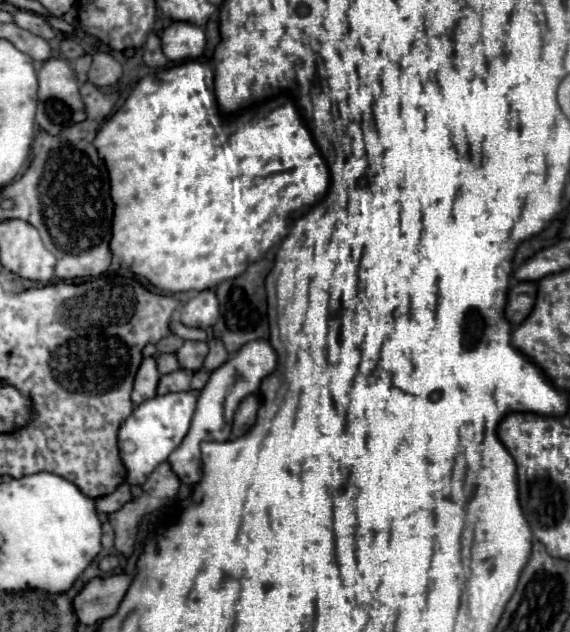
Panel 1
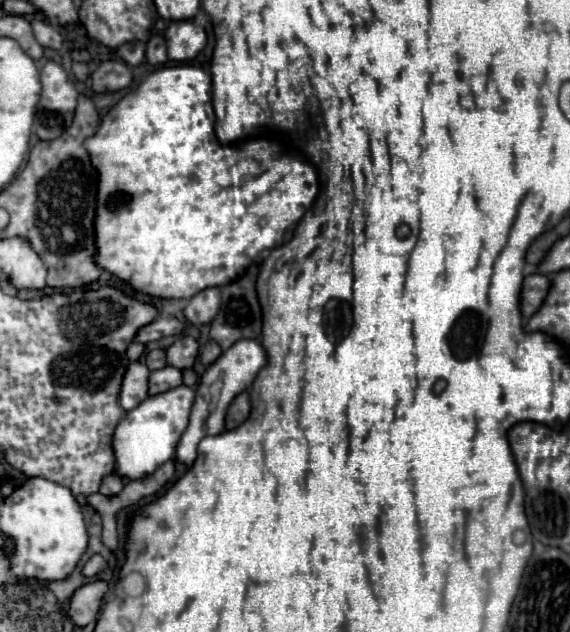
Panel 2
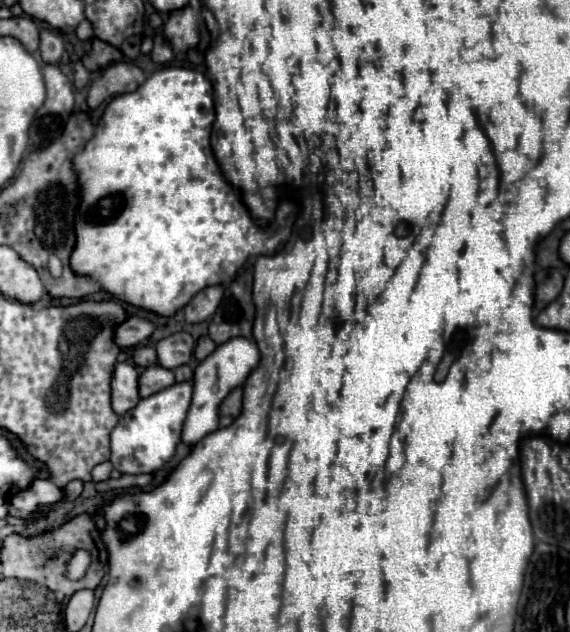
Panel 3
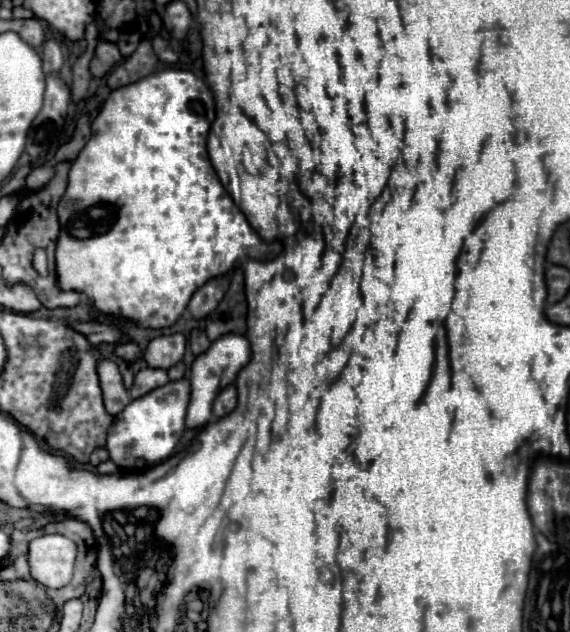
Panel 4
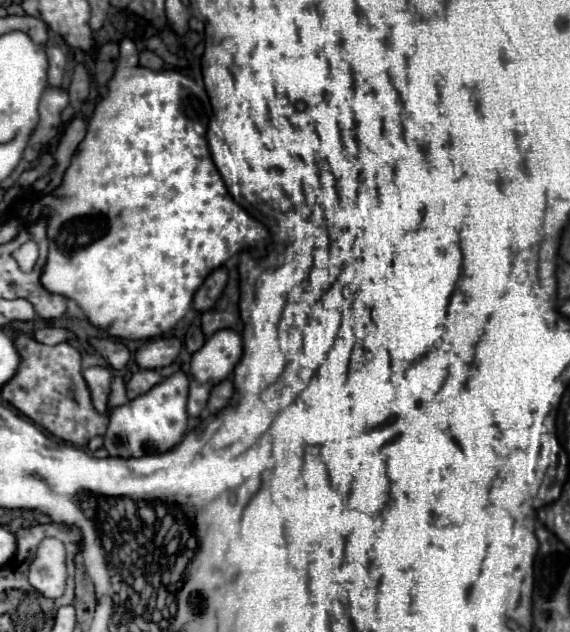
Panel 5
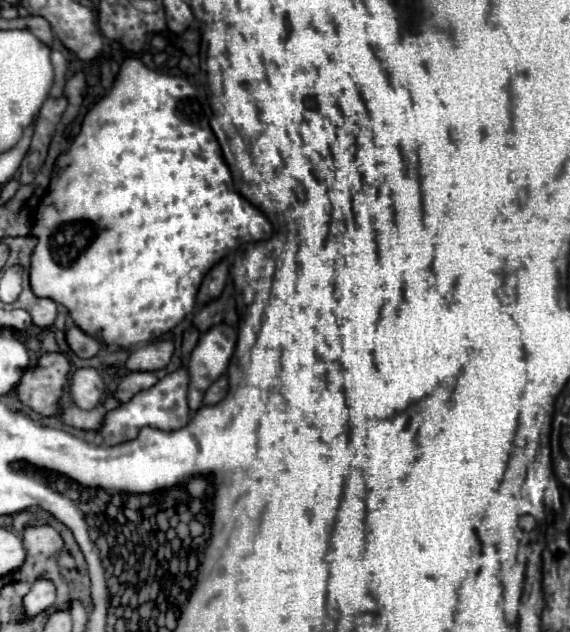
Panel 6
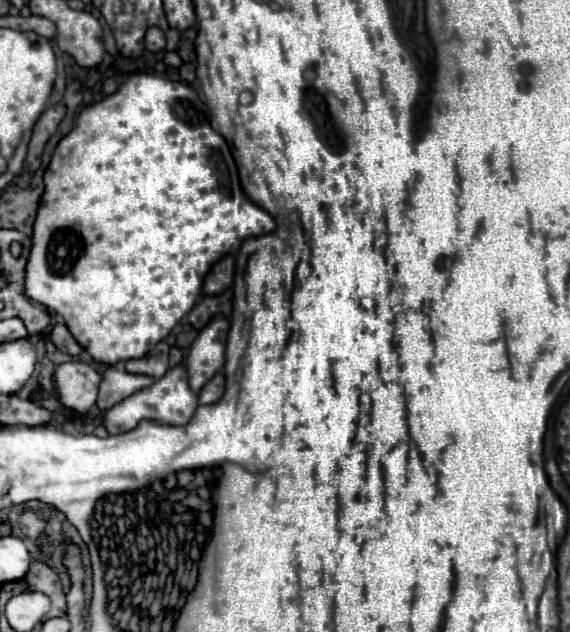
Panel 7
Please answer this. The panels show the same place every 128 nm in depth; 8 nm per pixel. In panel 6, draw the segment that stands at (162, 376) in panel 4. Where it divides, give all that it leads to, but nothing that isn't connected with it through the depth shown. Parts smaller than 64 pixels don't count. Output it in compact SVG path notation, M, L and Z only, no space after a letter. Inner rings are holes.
M130 372L130 374L126 374L126 376L120 380L120 384L118 384L116 392L114 392L114 398L116 398L118 402L128 402L136 392L146 390L146 388L150 388L152 384L156 384L156 380L158 380L158 378L156 378L152 372Z

